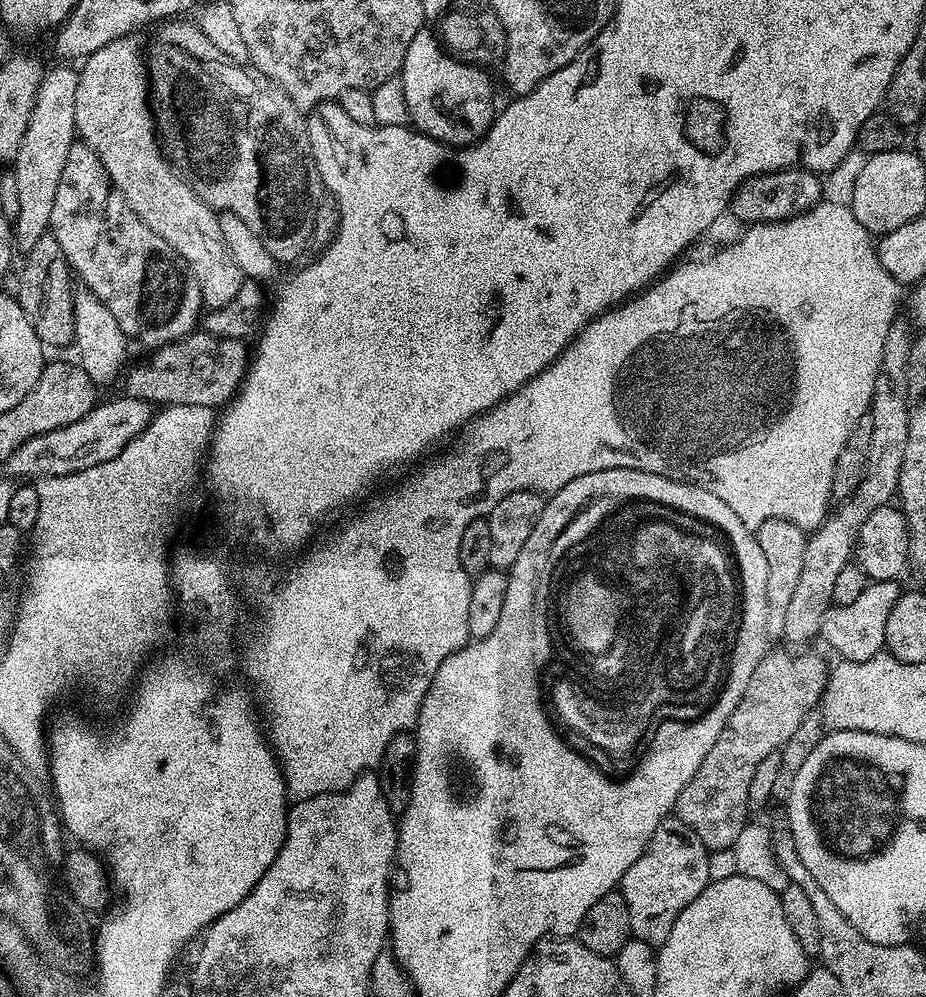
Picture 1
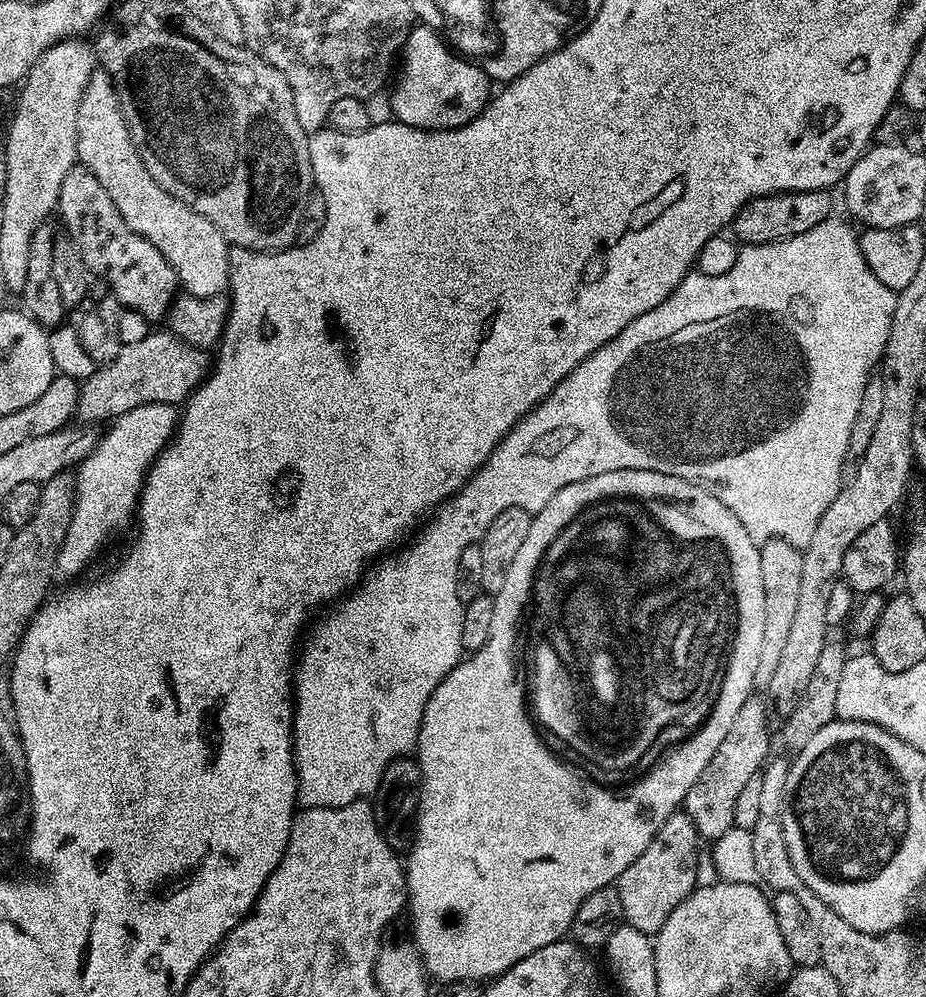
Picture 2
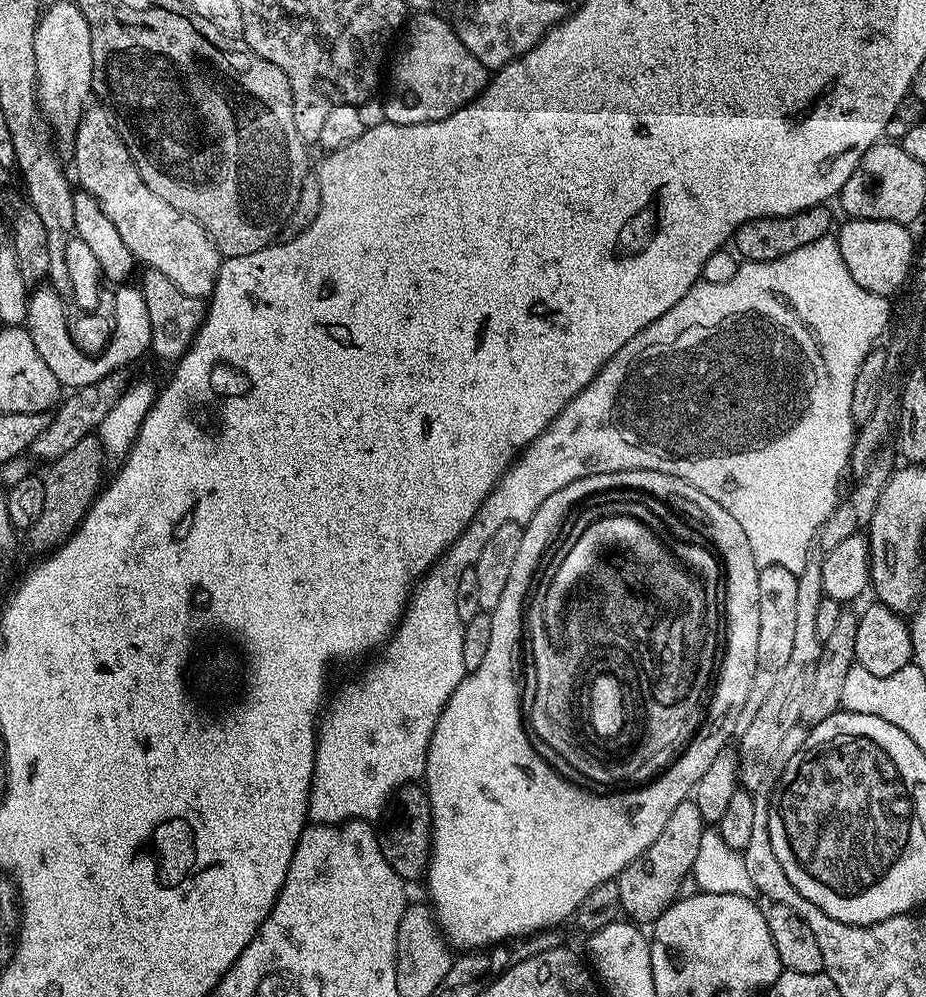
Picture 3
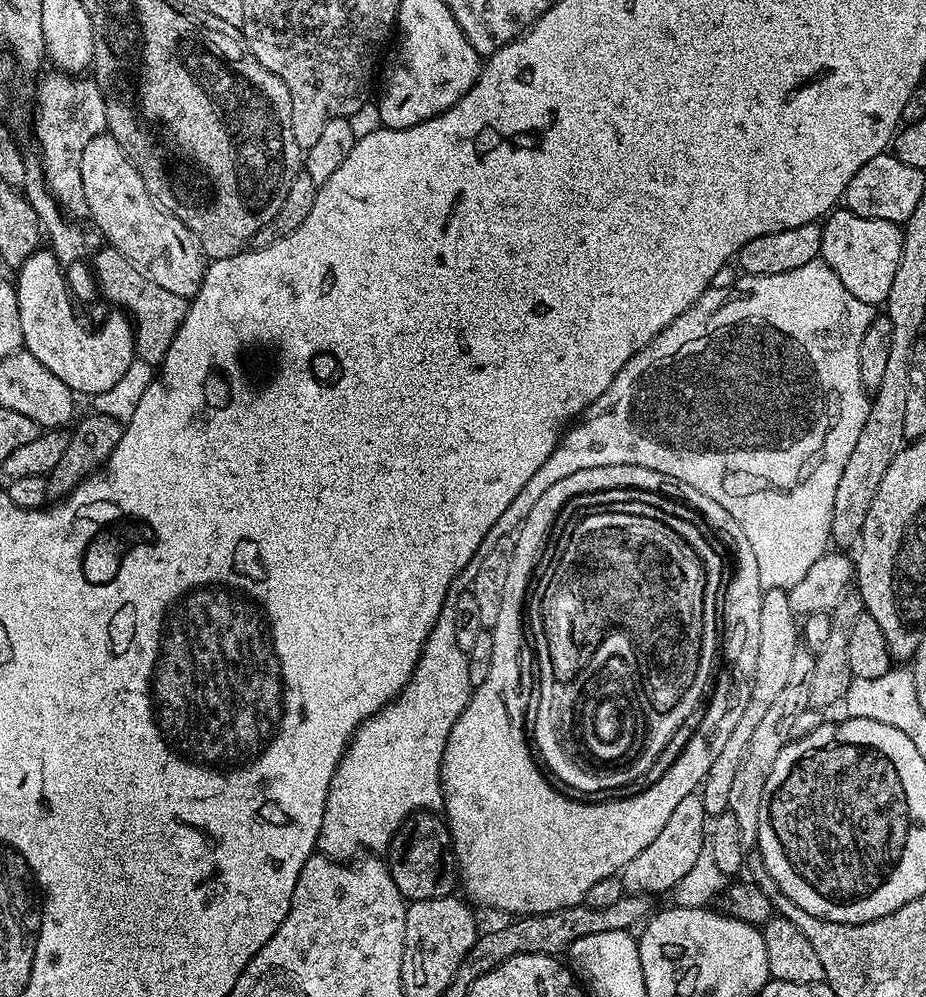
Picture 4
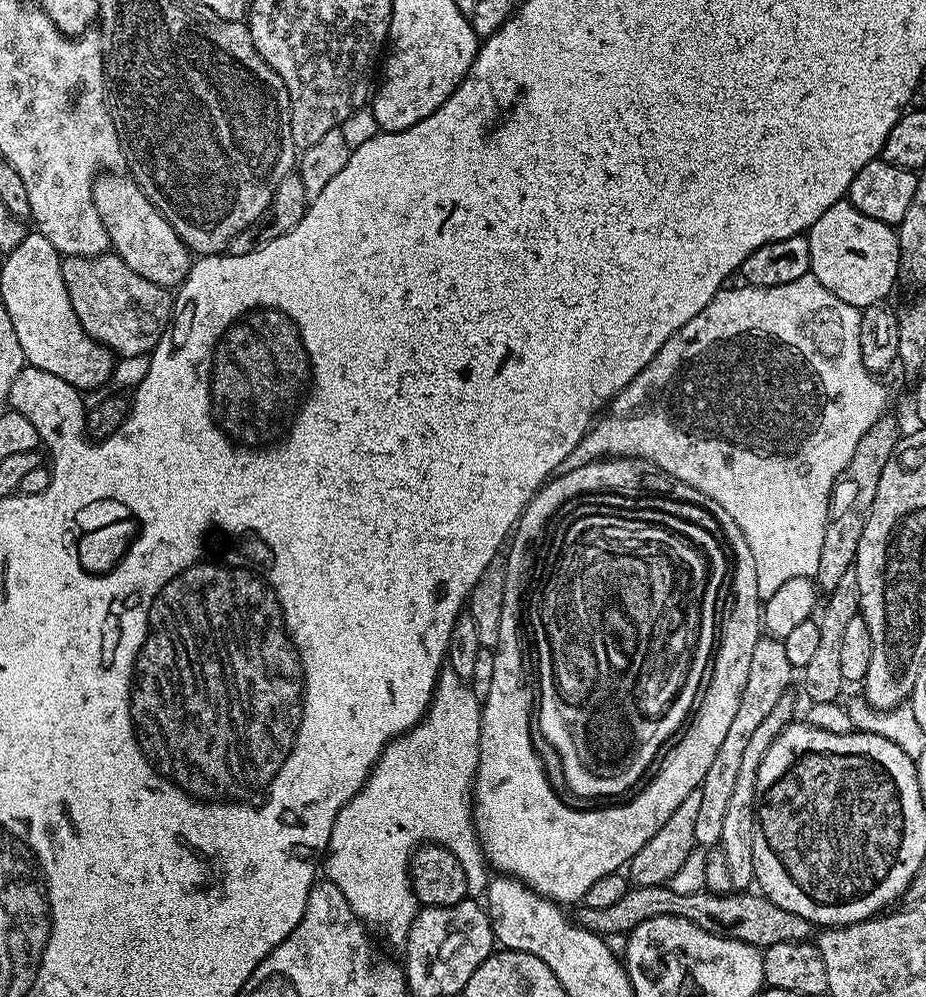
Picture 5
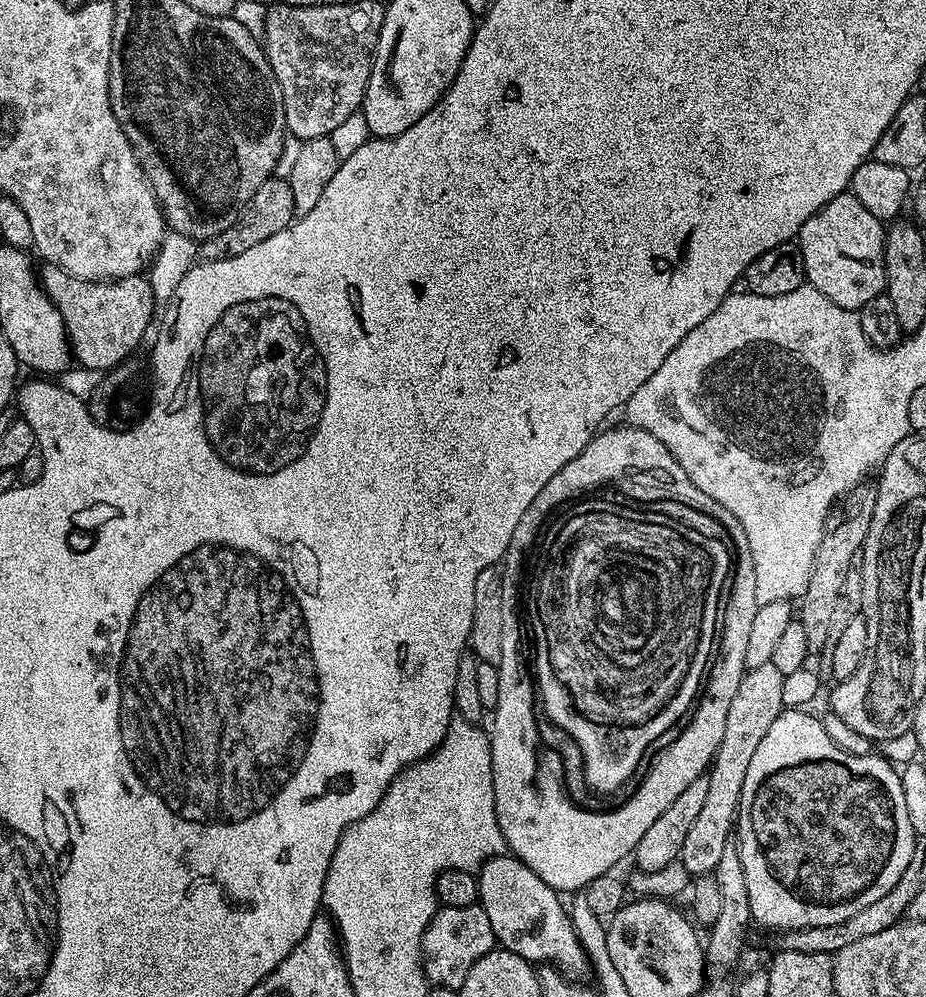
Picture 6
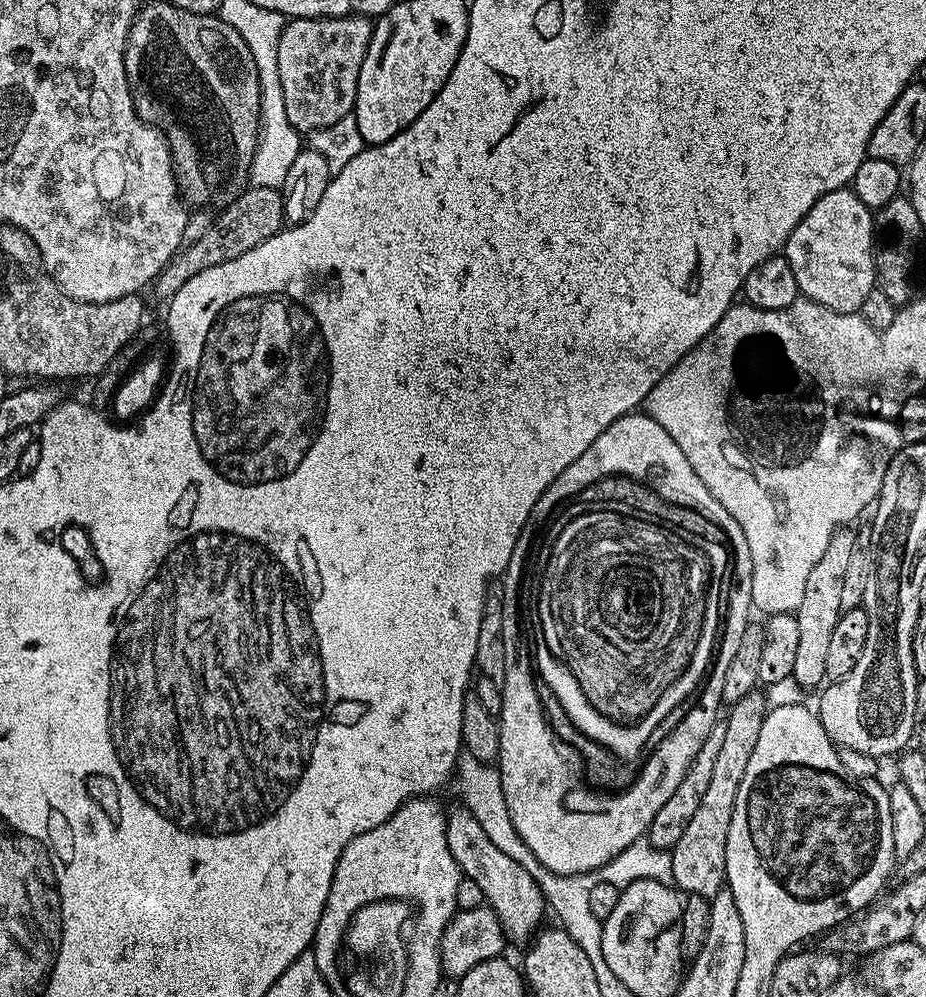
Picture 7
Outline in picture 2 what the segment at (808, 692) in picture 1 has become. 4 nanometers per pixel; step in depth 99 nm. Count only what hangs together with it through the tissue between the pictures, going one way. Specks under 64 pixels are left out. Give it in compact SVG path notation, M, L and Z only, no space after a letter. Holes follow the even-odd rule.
M753 694L746 702L742 702L742 710L738 710L738 718L734 718L734 726L730 726L726 738L722 738L722 746L714 750L714 758L710 758L706 770L702 770L698 782L690 786L684 799L682 811L688 815L690 822L694 822L696 833L705 841L714 842L722 838L726 830L734 827L734 805L738 803L738 794L742 794L746 782L750 782L750 778L757 776L769 759L769 705L765 697L759 695Z

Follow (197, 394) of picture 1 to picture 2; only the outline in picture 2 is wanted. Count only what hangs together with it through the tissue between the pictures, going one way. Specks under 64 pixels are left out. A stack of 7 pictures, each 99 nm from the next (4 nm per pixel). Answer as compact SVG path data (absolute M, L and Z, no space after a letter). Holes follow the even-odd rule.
M152 330L149 331L148 336L139 339L138 342L121 343L120 349L112 360L96 366L93 373L82 380L76 416L79 419L84 419L81 421L85 425L99 425L101 423L99 420L111 422L116 417L126 414L138 406L146 406L154 402L180 406L199 388L201 382L210 371L209 353L205 349L178 338L170 330L163 331L156 332L156 330Z

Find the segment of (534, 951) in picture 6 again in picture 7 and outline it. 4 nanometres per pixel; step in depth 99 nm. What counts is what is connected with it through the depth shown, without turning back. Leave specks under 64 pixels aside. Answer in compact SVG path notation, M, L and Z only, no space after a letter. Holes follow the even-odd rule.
M496 848L482 860L482 864L478 864L478 868L474 870L473 881L478 882L478 890L482 890L487 907L500 920L504 935L509 941L528 942L540 931L545 923L544 916L546 917L544 895L538 882L534 882L532 875L522 866L518 866L514 858L502 854L502 850Z

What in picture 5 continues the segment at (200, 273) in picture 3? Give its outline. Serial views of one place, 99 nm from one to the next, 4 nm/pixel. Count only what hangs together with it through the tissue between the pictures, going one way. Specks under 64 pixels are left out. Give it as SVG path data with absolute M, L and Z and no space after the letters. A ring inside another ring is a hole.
M101 174L92 182L92 201L106 226L111 251L150 282L175 290L188 277L190 253L188 247L178 238L174 226L146 198L144 191L136 185L131 175L107 176Z

